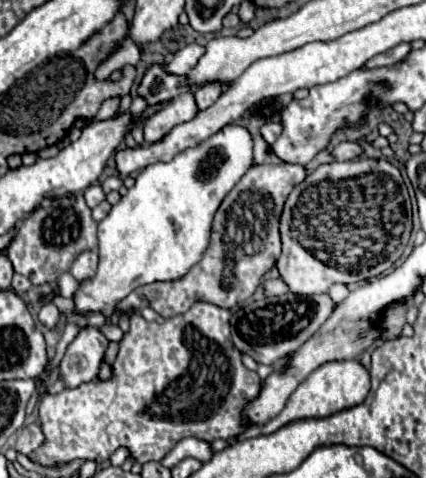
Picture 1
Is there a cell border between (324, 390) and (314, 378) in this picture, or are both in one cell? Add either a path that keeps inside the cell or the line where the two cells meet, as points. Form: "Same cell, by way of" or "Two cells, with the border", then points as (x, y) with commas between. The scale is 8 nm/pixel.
Same cell, by way of (317, 385)

